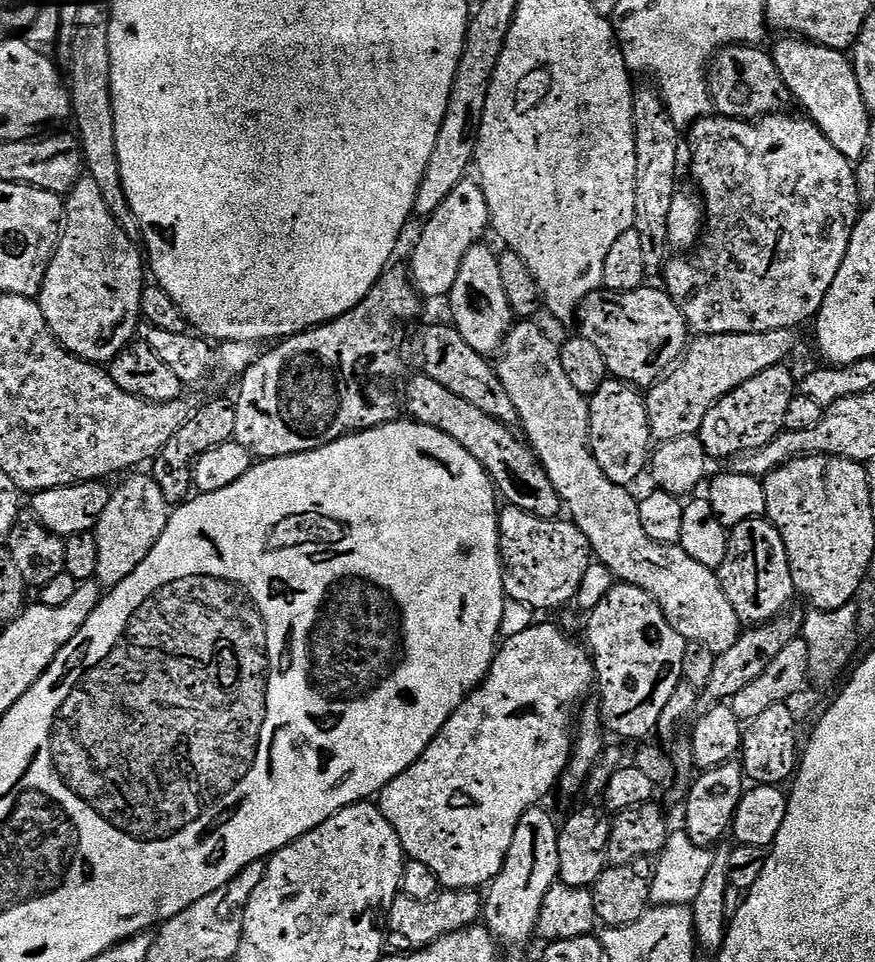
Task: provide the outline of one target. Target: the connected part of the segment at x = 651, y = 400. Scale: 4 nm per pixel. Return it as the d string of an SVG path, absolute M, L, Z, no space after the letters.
M793 329L762 331L755 334L718 334L717 336L696 336L689 343L678 363L667 374L660 377L644 396L646 414L650 420L653 441L659 442L670 438L695 436L699 433L706 414L723 396L730 394L742 383L756 377L762 370L784 364L796 346L797 333Z

